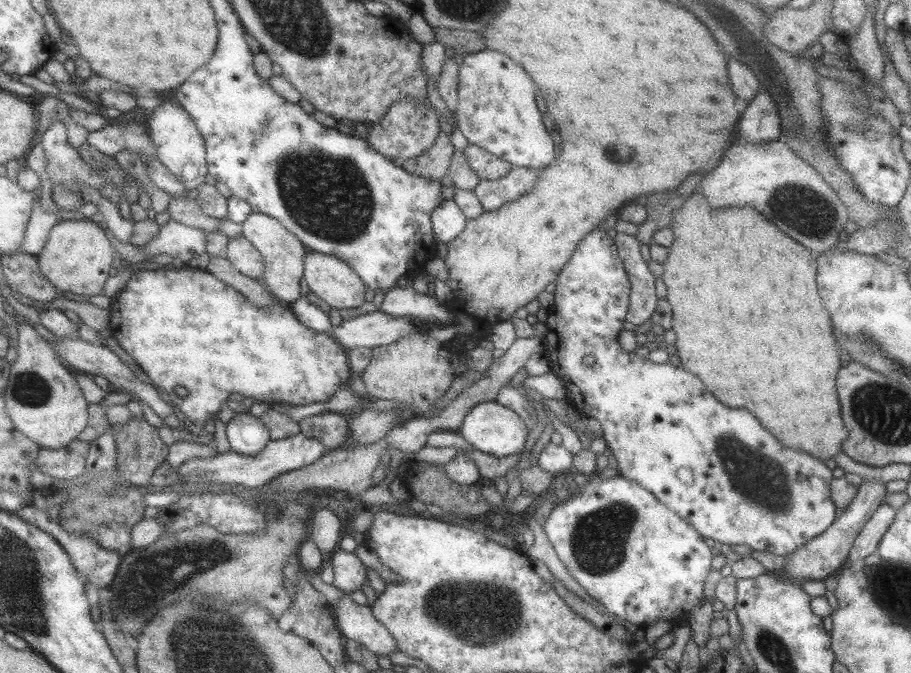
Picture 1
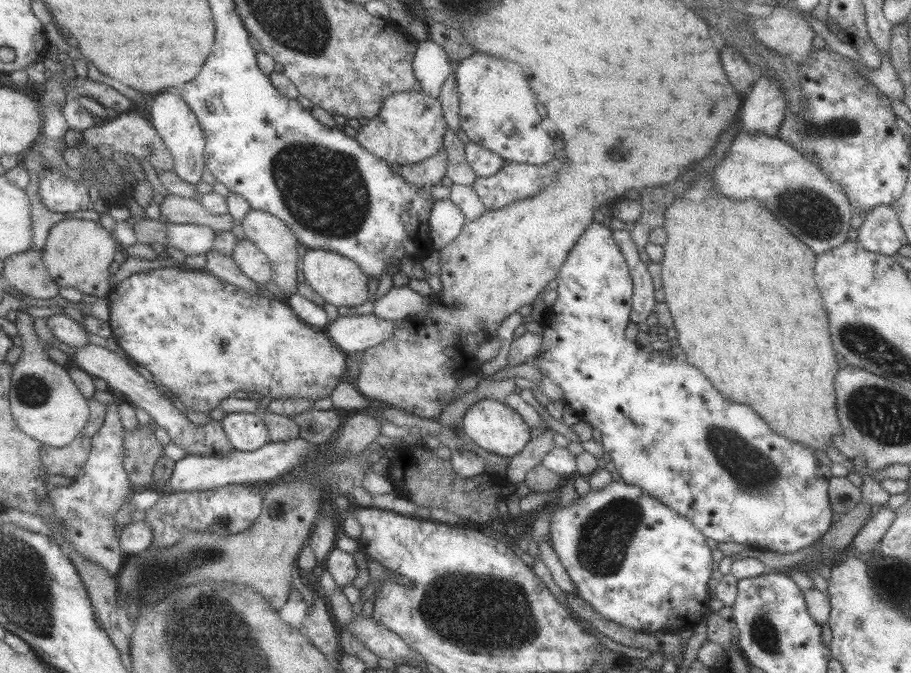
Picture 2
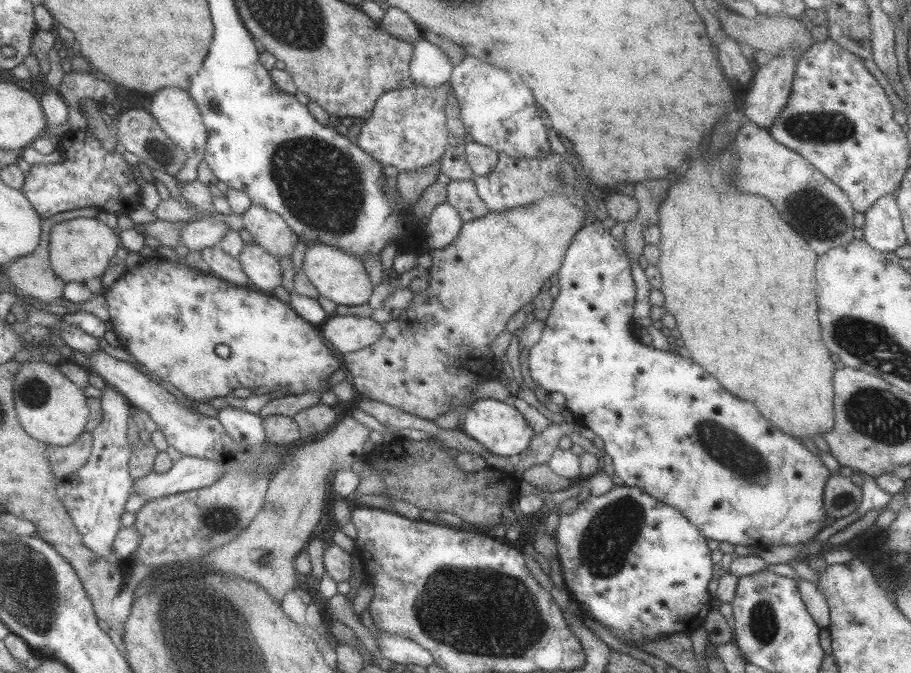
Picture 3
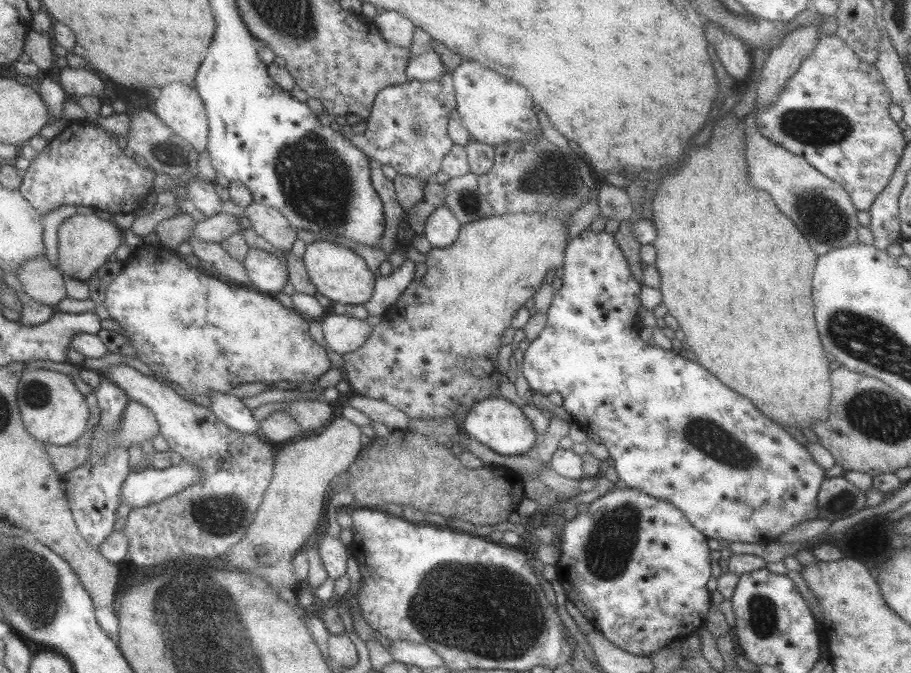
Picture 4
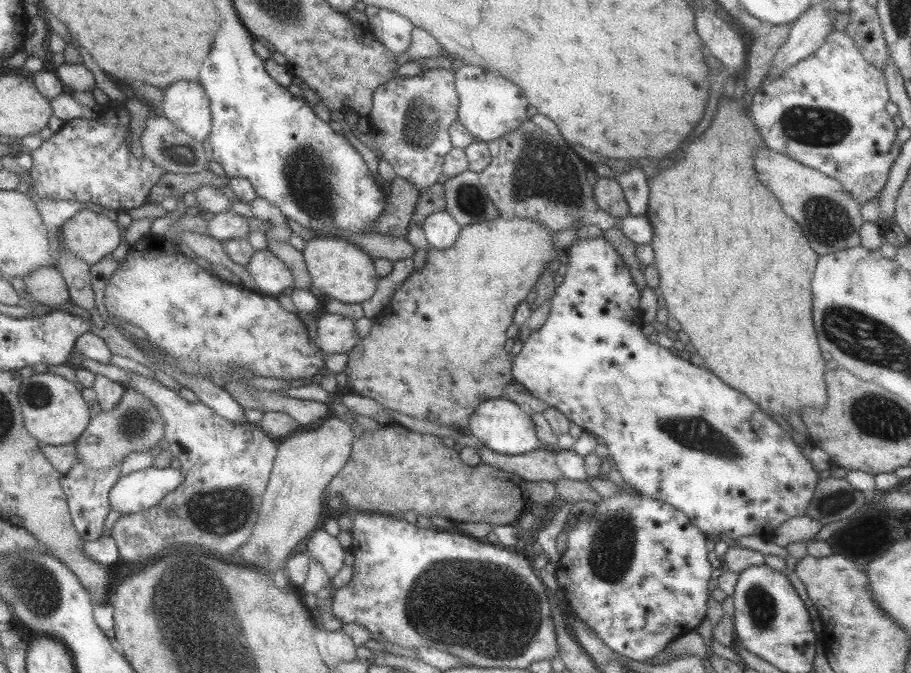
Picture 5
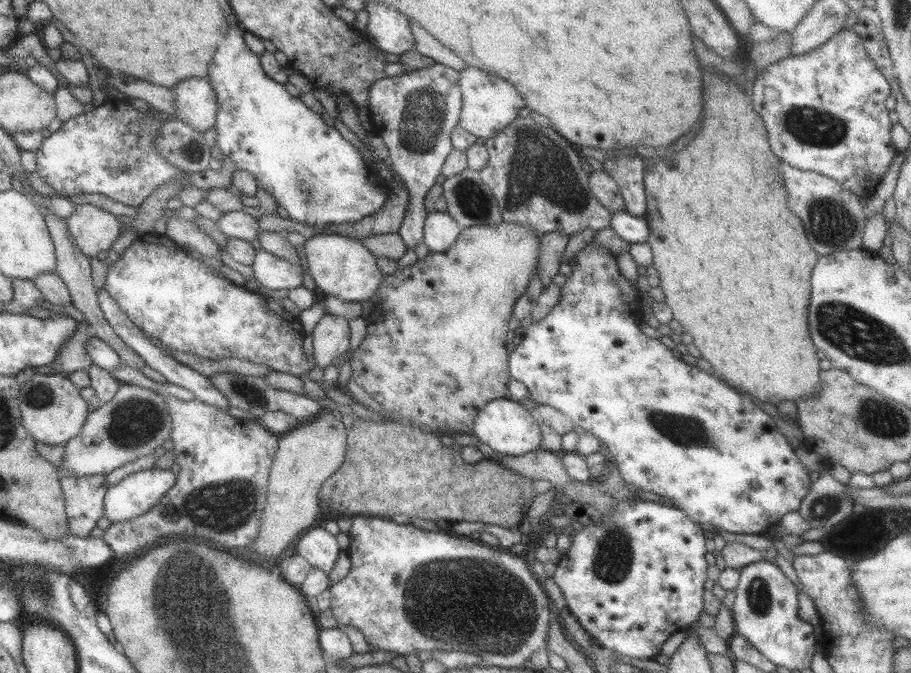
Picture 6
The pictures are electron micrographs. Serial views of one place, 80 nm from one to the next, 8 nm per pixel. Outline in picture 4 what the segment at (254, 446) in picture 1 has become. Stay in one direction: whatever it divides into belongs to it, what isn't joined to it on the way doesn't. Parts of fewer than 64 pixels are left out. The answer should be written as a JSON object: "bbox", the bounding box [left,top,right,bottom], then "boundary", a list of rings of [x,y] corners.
{"bbox":[209,392,259,434],"boundary":[[[209,392],[209,408],[211,412],[225,425],[241,434],[258,433],[259,423],[253,419],[245,402],[237,399],[234,394]]]}

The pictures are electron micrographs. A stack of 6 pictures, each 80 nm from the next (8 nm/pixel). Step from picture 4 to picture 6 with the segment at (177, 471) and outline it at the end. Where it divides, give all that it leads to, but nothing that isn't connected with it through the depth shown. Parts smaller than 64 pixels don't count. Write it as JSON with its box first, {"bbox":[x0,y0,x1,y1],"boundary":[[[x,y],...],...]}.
{"bbox":[103,466,175,523],"boundary":[[[155,466],[144,471],[130,473],[119,482],[109,485],[103,499],[103,516],[114,523],[129,520],[145,514],[171,488],[175,475],[169,470],[157,469]]]}

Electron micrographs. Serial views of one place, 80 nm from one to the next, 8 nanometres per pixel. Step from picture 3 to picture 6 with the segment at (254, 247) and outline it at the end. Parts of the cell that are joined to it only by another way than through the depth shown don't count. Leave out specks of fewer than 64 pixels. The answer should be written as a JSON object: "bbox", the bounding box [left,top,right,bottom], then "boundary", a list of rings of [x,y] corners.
{"bbox":[251,250,305,291],"boundary":[[[263,250],[255,252],[251,269],[259,285],[271,291],[289,291],[301,287],[305,280],[305,274],[297,266]]]}

